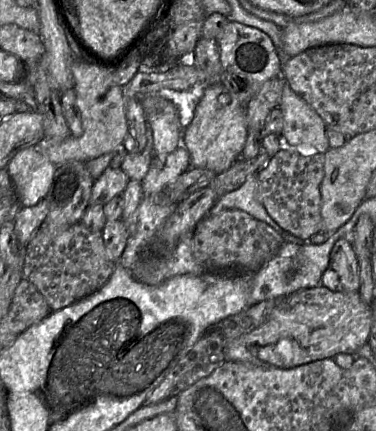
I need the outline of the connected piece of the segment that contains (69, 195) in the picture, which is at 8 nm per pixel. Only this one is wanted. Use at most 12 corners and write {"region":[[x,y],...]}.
{"region":[[126,150],[56,165],[40,227],[80,222],[95,180],[120,168]]}

